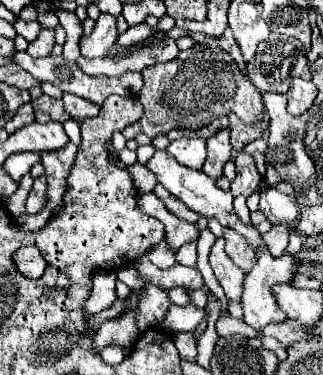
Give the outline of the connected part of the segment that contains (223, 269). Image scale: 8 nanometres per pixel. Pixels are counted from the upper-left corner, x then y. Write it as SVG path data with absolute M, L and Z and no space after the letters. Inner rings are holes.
M216 239L214 243L214 249L210 251L210 265L218 265L214 269L216 273L216 279L220 281L224 293L228 299L232 301L238 301L238 287L240 287L240 267L234 265L234 261L224 253L224 239ZM218 257L218 259L216 259Z

